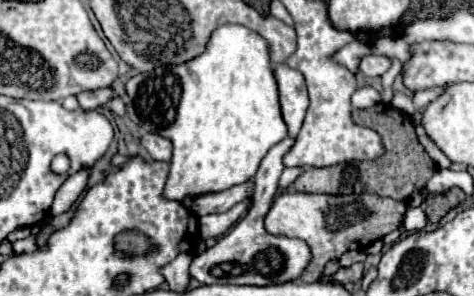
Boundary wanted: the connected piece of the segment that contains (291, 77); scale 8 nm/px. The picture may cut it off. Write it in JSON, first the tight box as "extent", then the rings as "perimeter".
{"extent":[276,63,308,137],"perimeter":[[[280,63],[276,65],[276,81],[278,81],[278,91],[280,91],[282,119],[288,125],[288,135],[296,137],[308,109],[304,77],[300,71],[290,69],[286,63]]]}

